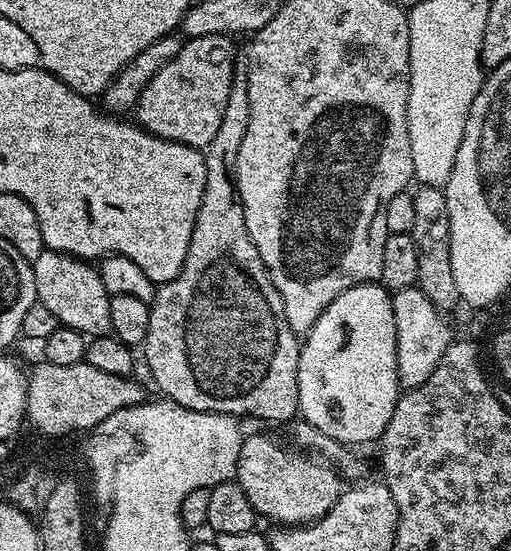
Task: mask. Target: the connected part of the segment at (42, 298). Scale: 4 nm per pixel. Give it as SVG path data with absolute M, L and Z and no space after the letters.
M44 249L39 257L32 260L36 300L43 305L65 327L77 329L88 337L105 335L110 332L110 295L101 283L98 270L86 260L72 255Z

